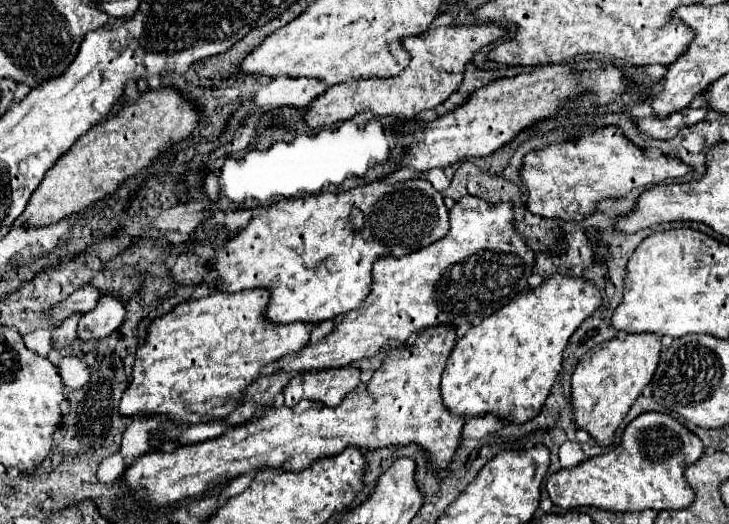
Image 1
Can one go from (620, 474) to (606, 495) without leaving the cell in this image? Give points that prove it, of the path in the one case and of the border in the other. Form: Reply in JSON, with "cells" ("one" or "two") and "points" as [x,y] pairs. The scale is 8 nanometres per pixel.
{"cells":"one","points":[[614,494]]}

